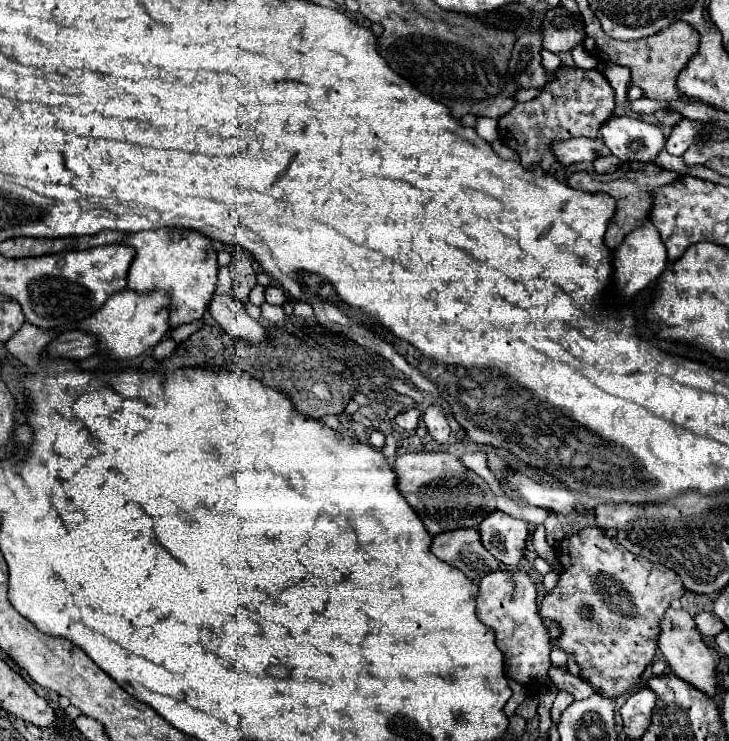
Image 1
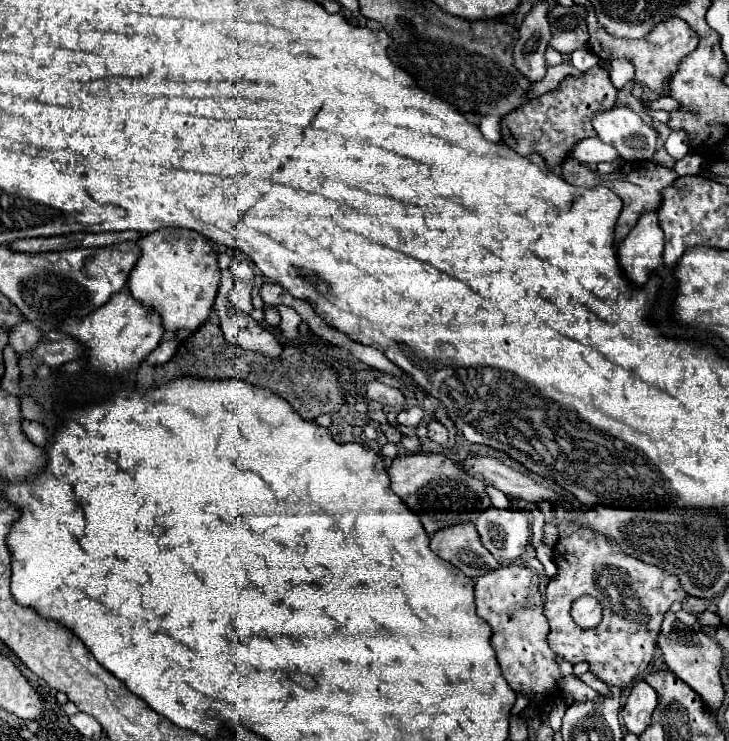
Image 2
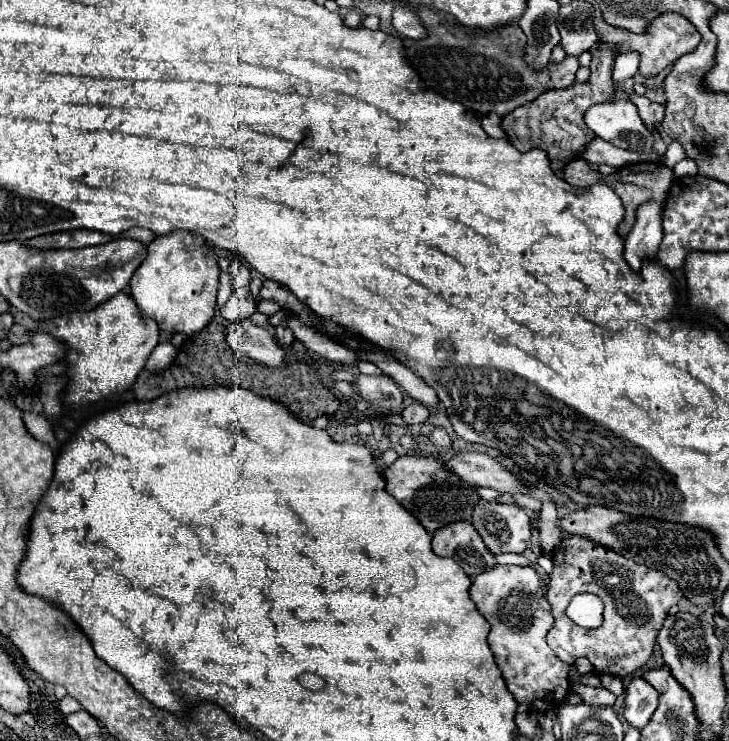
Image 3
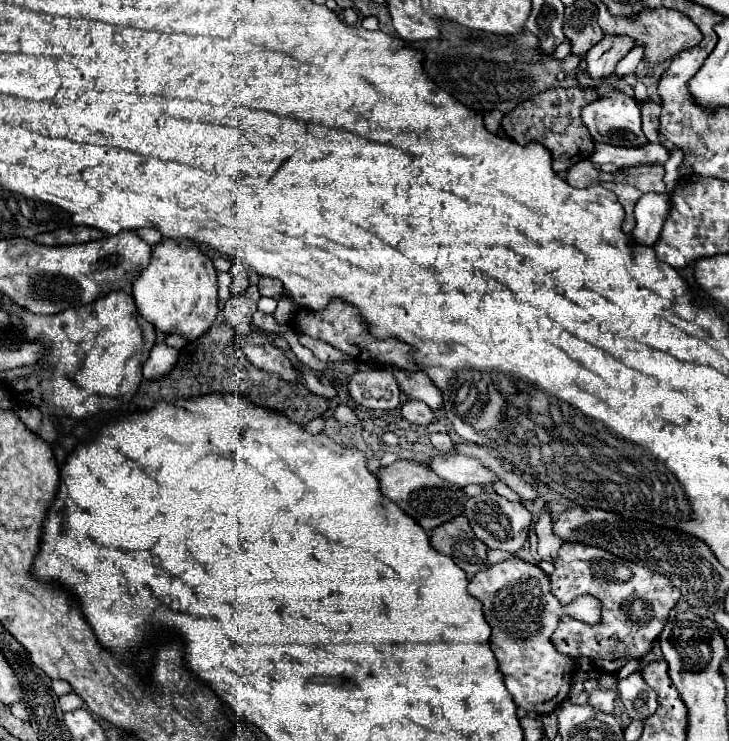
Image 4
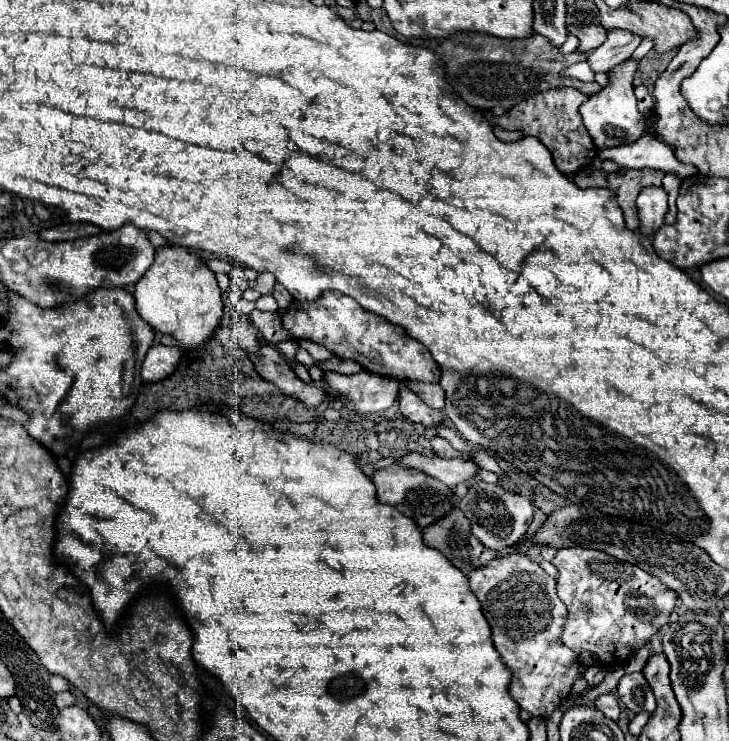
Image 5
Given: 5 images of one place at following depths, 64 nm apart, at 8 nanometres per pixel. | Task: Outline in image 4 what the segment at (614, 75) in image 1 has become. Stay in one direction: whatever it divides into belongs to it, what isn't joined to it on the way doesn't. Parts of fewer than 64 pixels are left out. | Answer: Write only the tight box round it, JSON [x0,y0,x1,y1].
[614,48,642,78]

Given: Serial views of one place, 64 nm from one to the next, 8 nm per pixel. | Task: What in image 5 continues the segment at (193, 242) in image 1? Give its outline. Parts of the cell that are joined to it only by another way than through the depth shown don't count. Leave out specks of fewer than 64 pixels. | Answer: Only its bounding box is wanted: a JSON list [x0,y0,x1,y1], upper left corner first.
[134,246,222,348]

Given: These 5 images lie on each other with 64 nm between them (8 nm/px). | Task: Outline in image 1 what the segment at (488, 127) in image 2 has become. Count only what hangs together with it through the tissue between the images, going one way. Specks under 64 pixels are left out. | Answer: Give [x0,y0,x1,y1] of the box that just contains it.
[476,118,498,142]

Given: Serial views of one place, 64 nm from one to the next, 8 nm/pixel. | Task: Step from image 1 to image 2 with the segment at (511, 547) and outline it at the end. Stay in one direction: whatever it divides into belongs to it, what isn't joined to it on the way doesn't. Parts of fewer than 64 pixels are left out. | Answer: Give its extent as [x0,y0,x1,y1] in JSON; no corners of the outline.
[476,508,530,560]

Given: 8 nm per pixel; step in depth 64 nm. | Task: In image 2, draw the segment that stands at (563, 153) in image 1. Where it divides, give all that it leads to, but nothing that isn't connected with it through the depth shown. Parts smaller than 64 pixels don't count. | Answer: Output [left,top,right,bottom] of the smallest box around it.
[568,136,618,164]

